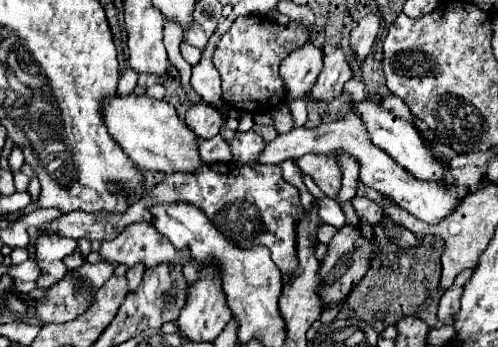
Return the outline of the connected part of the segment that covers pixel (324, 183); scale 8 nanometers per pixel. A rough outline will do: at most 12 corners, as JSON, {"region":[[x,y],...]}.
{"region":[[332,154],[296,160],[330,198],[340,190],[340,168]]}

